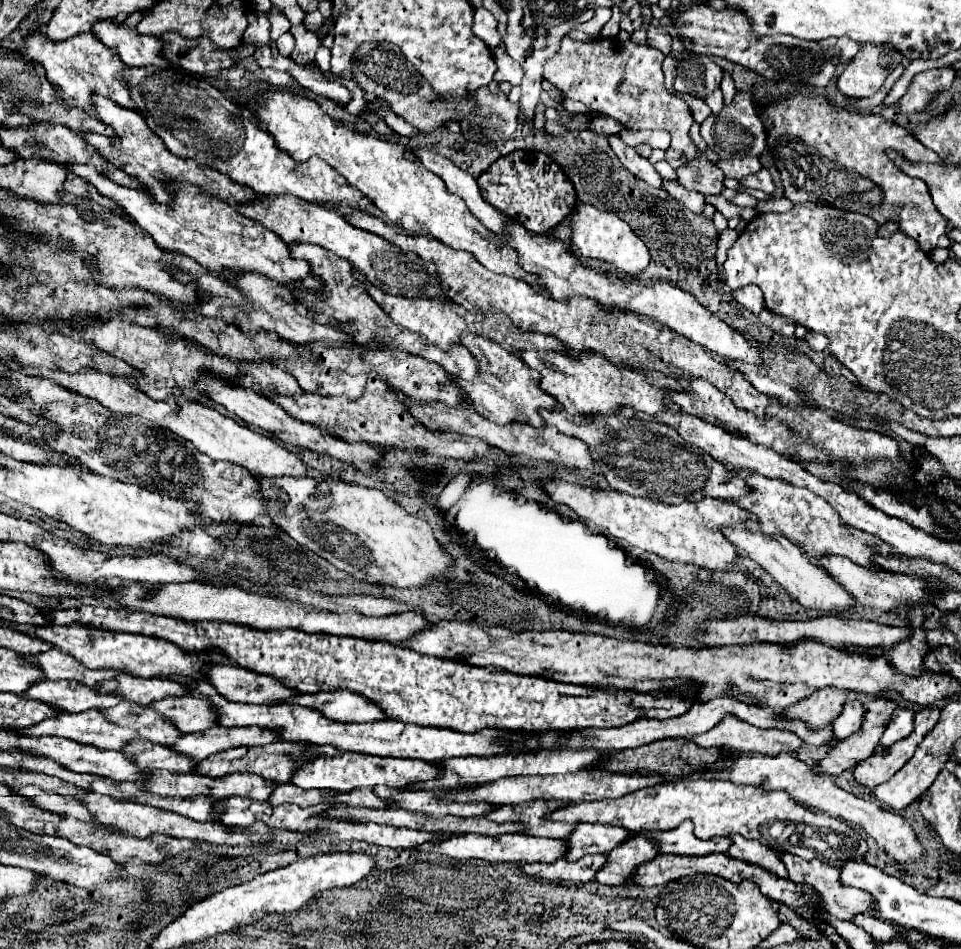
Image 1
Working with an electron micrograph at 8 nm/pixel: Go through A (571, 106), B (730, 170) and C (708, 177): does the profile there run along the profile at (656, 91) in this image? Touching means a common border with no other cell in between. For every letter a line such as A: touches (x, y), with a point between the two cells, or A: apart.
A: touches (584, 105)
B: apart
C: touches (695, 144)

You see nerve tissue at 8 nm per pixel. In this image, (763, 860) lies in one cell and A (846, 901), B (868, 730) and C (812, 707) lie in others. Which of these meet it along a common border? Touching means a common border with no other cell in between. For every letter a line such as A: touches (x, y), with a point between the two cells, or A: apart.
A: touches (784, 865)
B: apart
C: apart

